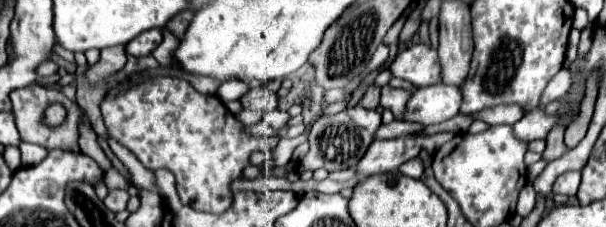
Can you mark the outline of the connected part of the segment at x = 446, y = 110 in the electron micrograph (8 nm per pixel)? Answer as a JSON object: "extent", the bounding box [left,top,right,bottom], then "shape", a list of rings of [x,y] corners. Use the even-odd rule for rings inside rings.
{"extent":[406,85,462,125],"shape":[[[430,85],[420,87],[408,101],[406,121],[416,121],[422,125],[434,125],[452,119],[460,113],[462,93],[456,85]]]}

